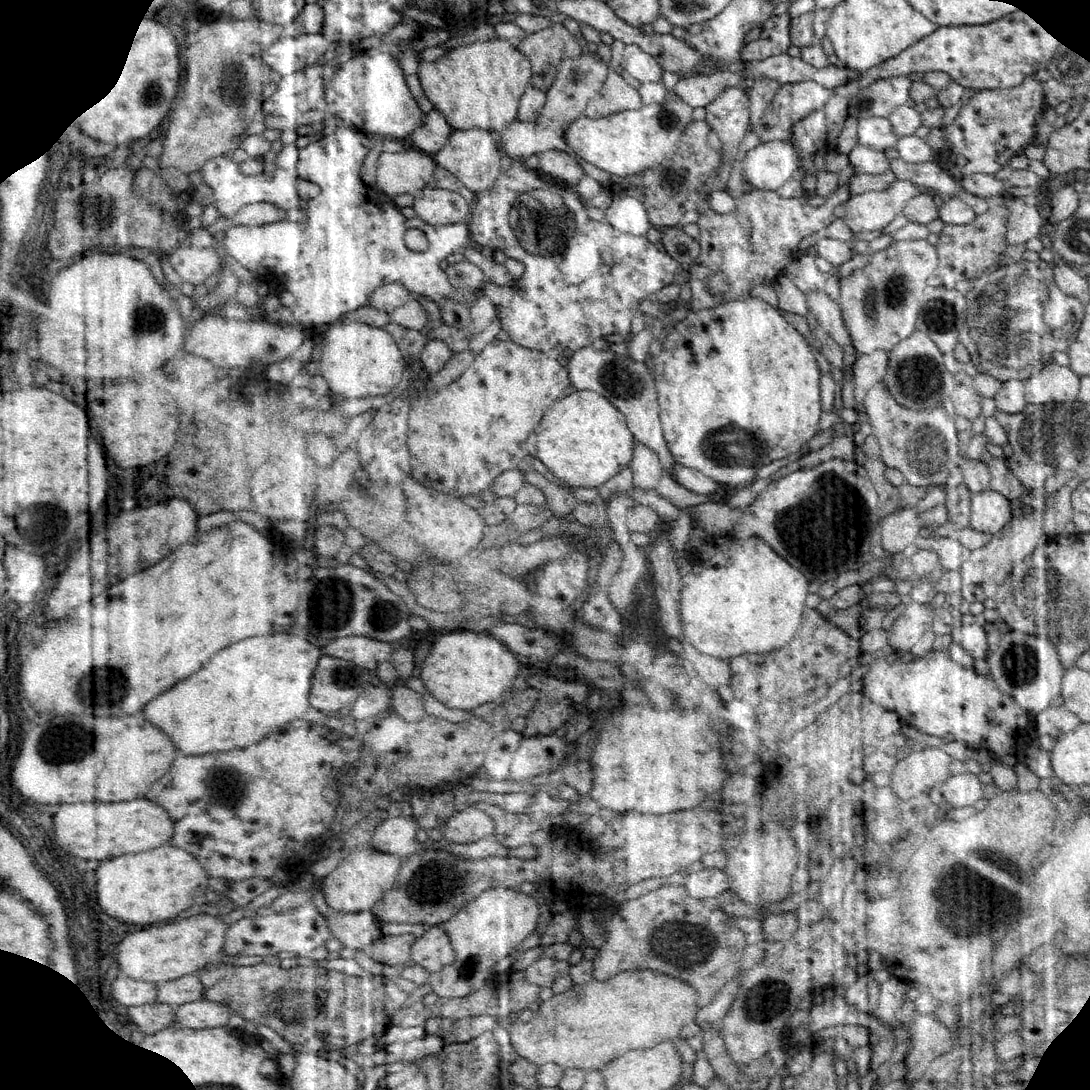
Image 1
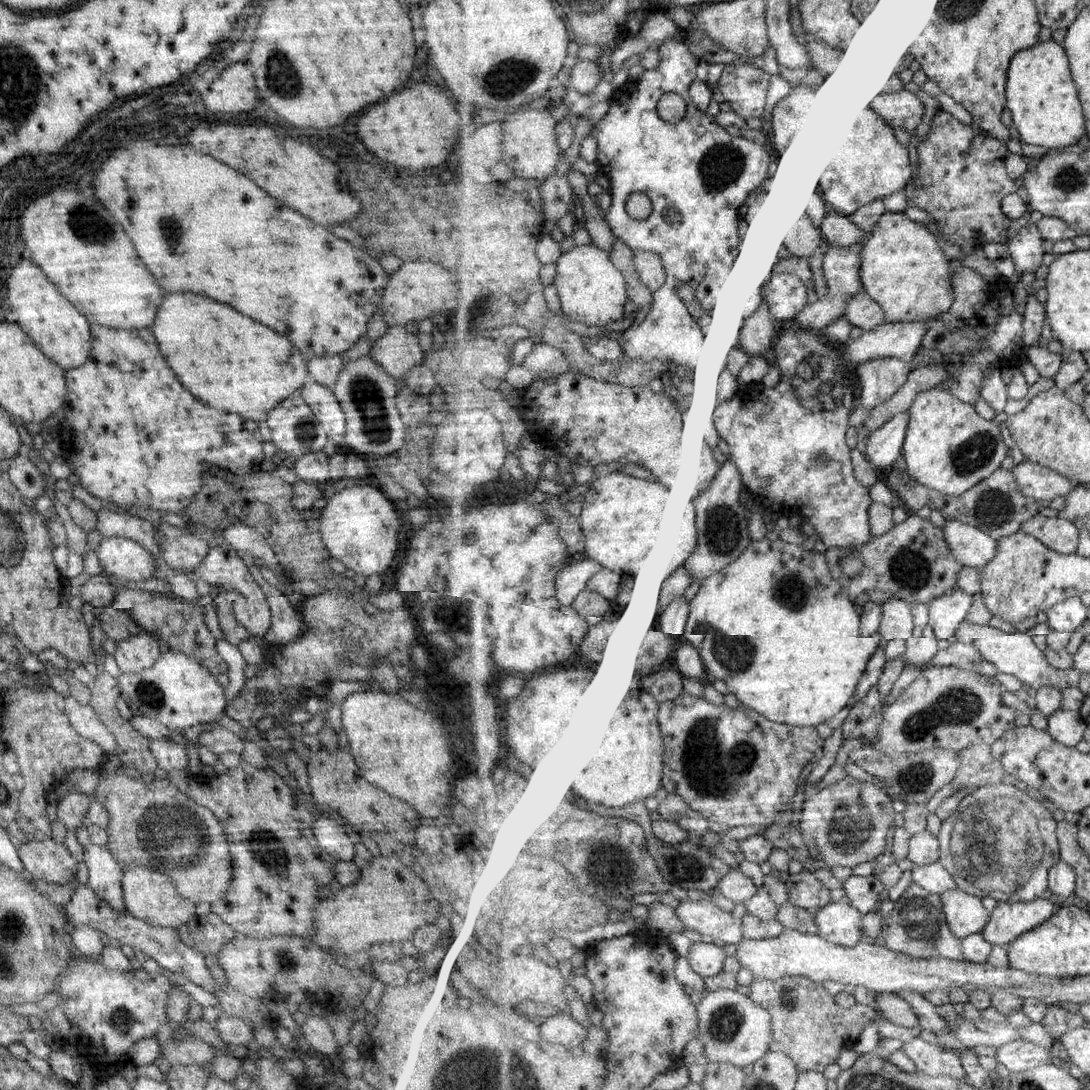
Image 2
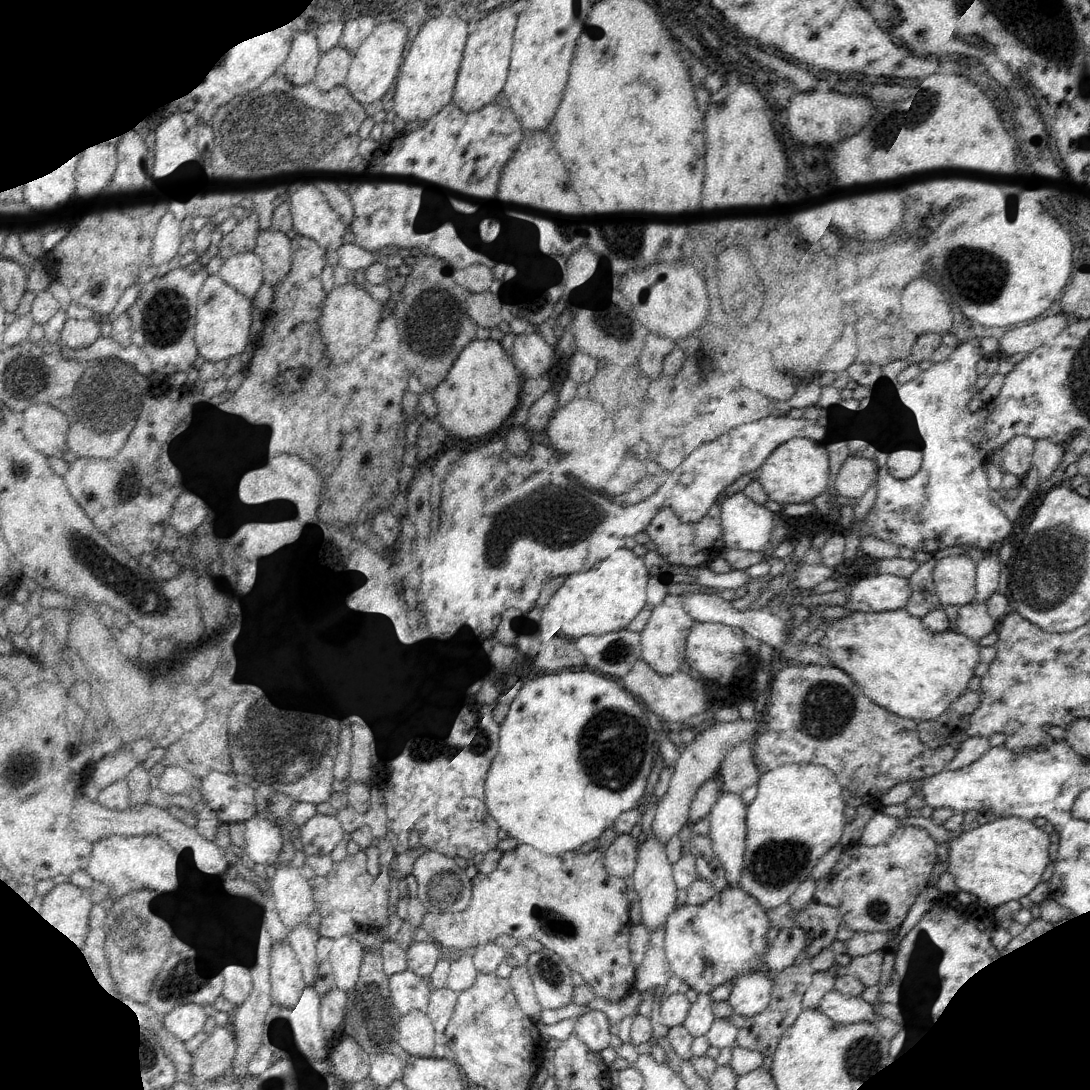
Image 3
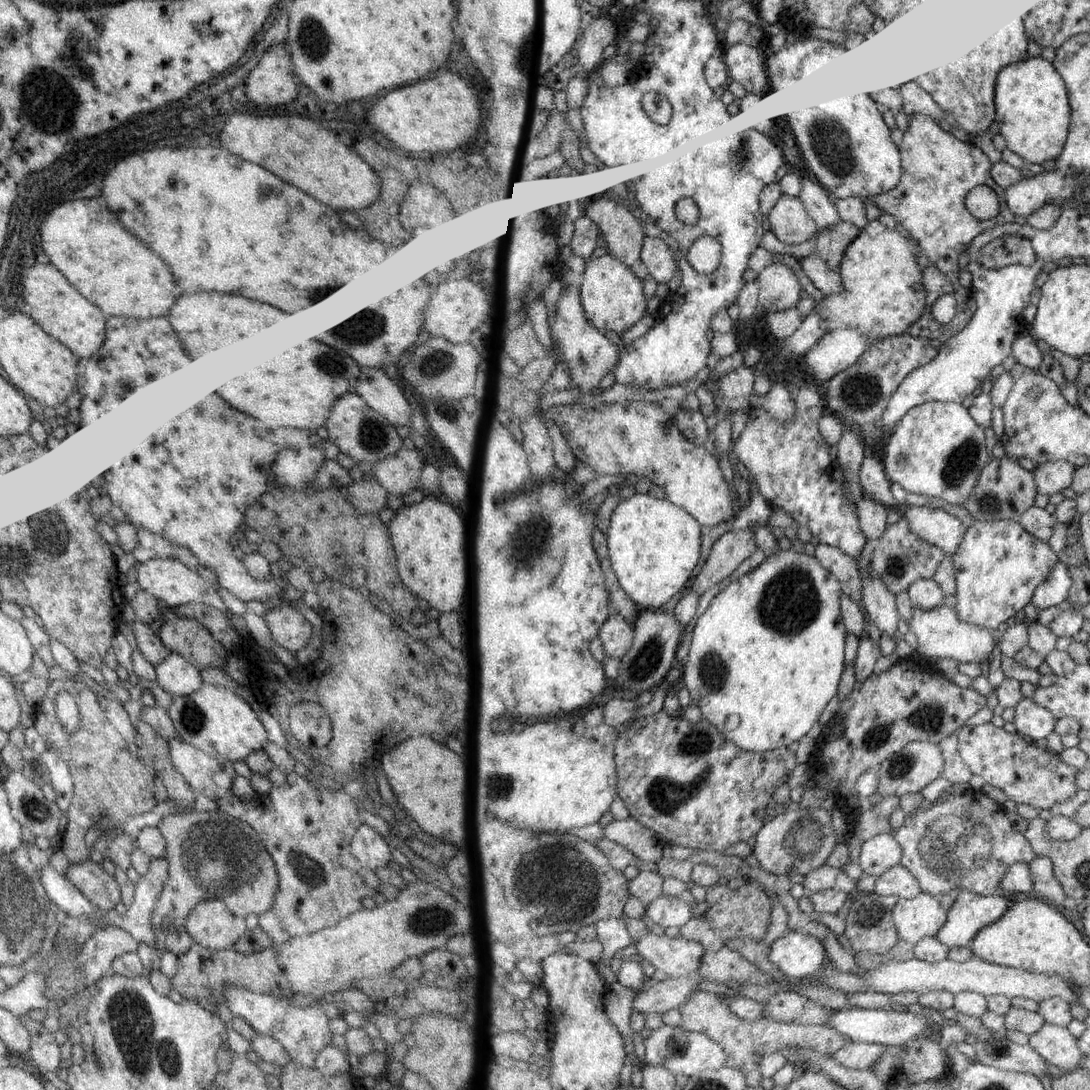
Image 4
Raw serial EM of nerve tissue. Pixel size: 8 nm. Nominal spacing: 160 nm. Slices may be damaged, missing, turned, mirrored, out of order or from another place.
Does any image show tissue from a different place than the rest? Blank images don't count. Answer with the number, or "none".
none

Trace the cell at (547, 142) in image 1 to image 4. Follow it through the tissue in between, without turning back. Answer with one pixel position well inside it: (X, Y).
(826, 278)

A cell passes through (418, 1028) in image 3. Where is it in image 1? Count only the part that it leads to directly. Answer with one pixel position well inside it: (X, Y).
(1053, 383)

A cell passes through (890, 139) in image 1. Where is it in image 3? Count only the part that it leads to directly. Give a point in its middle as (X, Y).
(751, 995)

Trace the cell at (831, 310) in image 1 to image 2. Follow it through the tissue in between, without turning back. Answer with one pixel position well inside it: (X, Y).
(898, 619)

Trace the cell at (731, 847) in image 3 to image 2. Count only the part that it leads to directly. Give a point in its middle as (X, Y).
(972, 547)

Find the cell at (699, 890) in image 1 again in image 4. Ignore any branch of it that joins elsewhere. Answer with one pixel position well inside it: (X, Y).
(367, 846)

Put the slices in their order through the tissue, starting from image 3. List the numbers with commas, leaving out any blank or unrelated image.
3, 4, 2, 1

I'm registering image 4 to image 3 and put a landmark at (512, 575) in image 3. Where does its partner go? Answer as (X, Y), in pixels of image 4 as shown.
(563, 610)

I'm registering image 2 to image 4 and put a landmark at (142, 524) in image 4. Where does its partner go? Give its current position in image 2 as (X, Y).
(100, 514)

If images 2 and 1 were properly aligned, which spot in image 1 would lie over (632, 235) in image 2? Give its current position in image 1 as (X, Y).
(338, 296)

